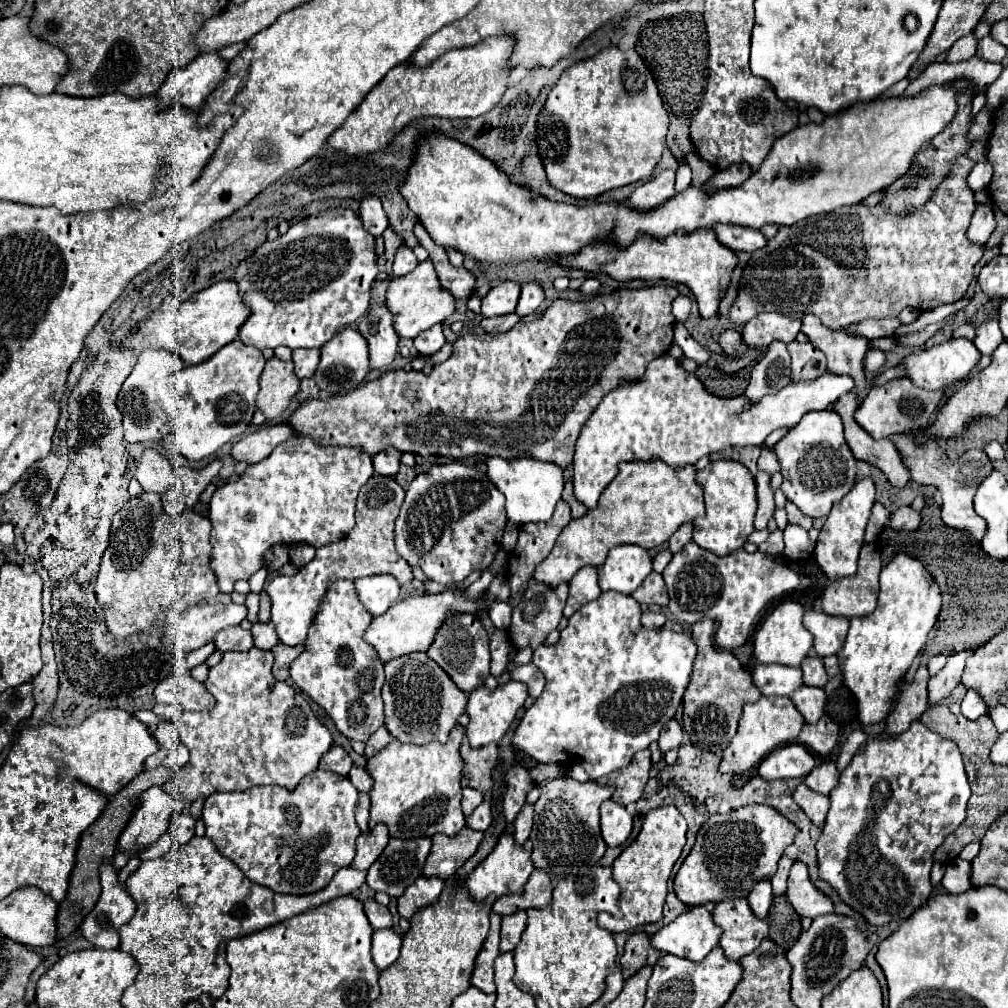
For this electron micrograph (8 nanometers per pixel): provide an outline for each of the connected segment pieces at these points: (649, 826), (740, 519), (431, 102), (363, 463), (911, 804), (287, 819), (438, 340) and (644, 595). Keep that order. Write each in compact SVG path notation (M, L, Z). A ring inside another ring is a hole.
M673 804L653 808L645 816L639 836L613 862L613 878L621 886L619 916L601 912L599 914L601 928L605 928L609 932L627 932L641 924L661 920L661 916L663 916L661 910L663 910L663 904L667 898L667 880L671 876L673 864L677 862L677 858L681 856L681 850L685 846L685 832L687 832L687 822Z
M713 460L705 470L697 474L697 482L705 488L705 508L707 514L697 518L693 530L693 542L701 548L717 554L729 556L743 548L749 534L755 532L755 512L757 512L757 486L753 474L735 460Z
M499 36L485 42L451 50L439 56L427 68L411 68L399 64L389 70L385 78L367 94L367 98L349 114L349 118L329 136L325 150L337 150L345 154L373 154L387 148L401 130L419 118L477 118L489 112L509 86L509 54L513 50L513 38Z
M293 436L269 454L269 458L249 464L237 482L229 482L215 490L209 502L209 518L213 524L213 570L219 578L223 594L233 592L235 580L247 580L263 566L263 554L271 544L311 544L321 548L329 542L345 538L355 526L355 498L359 488L373 476L373 460L367 452L347 446L321 446L309 436Z
M913 722L903 734L871 734L859 748L847 770L841 774L839 786L829 794L831 808L817 842L819 876L825 878L839 896L867 918L869 924L887 924L897 918L909 918L921 908L929 894L929 870L935 848L965 818L969 800L969 782L957 744L931 732L923 722ZM863 834L871 834L873 846L851 846Z
M325 770L307 774L293 790L285 790L281 786L253 786L245 792L221 792L205 800L205 836L213 840L221 854L237 862L249 880L281 894L313 894L323 890L335 872L349 866L355 856L355 840L361 832L355 820L357 800L359 792L349 778Z
M435 324L429 330L423 330L415 338L415 348L421 354L435 354L443 344L445 344L445 336L443 336L443 326L441 324Z
M657 574L649 576L649 580L645 580L643 586L639 586L639 590L633 592L633 596L635 596L639 602L659 604L661 608L665 608L665 606L669 604L669 594L667 594L665 582L663 582L663 578L657 576Z

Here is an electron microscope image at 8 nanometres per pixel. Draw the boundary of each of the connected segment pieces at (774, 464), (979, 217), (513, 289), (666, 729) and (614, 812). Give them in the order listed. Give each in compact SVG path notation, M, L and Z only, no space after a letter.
M761 448L761 456L757 460L757 468L767 472L767 474L775 474L779 472L779 462L775 458L775 452L771 448Z
M975 204L973 220L967 232L969 240L983 246L993 230L995 230L995 214L993 214L991 204Z
M505 280L489 290L489 294L481 300L483 316L501 316L515 312L517 298L521 294L521 284L515 280Z
M673 718L669 724L665 724L665 726L661 728L659 748L661 748L661 752L677 750L677 748L681 746L681 740L683 740L683 728L681 728L681 724Z
M613 800L601 804L601 836L607 846L623 844L631 834L631 814Z

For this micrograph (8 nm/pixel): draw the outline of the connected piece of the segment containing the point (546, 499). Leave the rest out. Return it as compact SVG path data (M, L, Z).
M493 456L487 460L487 476L505 494L507 518L517 524L549 520L553 516L557 502L561 500L563 486L565 486L563 468L551 462L539 462L539 460L521 460L521 458L505 460L505 458Z

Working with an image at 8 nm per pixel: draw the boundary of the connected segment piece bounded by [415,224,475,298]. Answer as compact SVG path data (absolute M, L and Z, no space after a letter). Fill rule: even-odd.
M421 224L415 226L415 236L417 236L419 244L429 252L429 258L431 258L433 264L435 264L435 270L437 270L437 276L439 276L439 280L441 280L441 286L443 286L445 290L449 290L455 298L465 298L465 296L469 296L469 294L473 292L473 288L475 288L475 278L473 278L465 268L455 268L455 266L451 266L445 248L437 246L437 244L433 242L433 238L429 238L427 230L425 230Z

